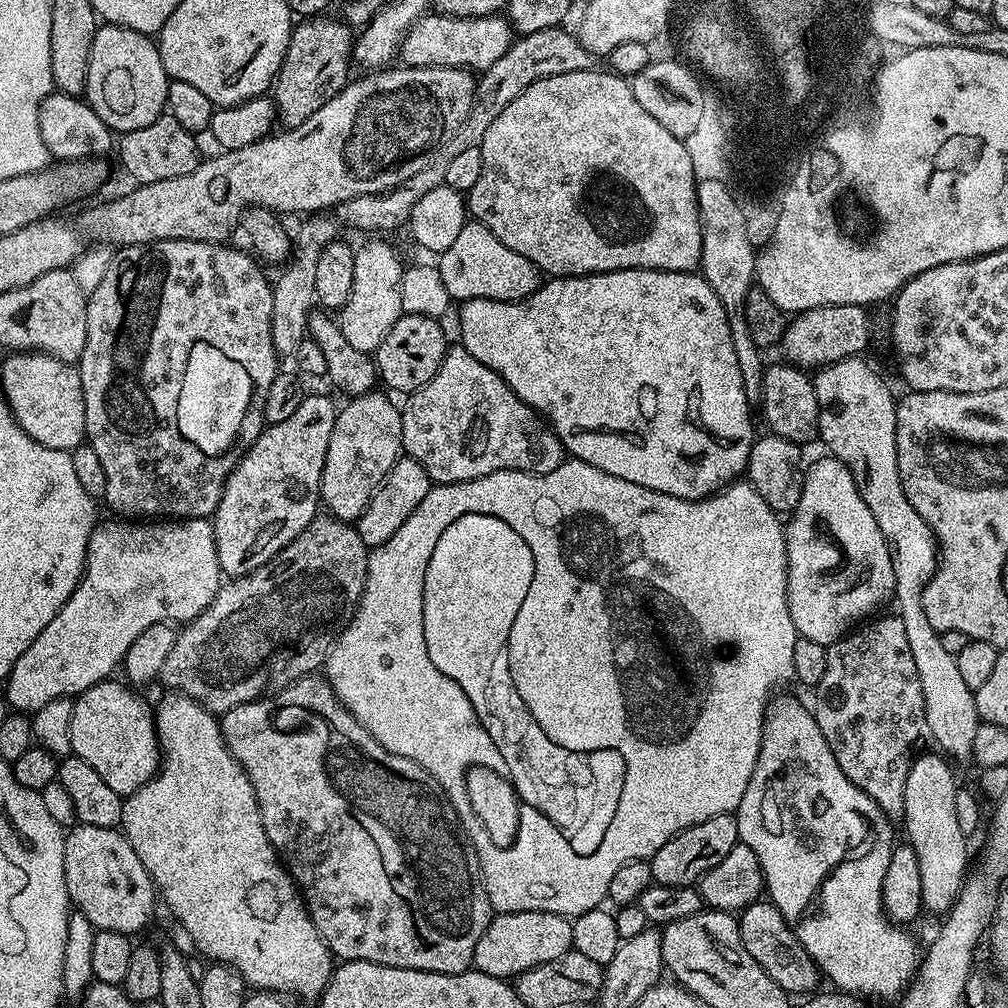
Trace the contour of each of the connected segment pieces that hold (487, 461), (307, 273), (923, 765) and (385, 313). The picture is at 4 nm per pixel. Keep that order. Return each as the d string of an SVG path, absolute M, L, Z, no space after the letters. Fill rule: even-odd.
M462 346L449 347L442 358L442 366L417 392L411 393L402 404L403 451L426 470L433 485L457 484L463 480L482 478L498 470L532 472L536 476L550 474L563 464L566 453L556 431L549 428L548 421L535 408L524 404L510 390L510 386L490 366L478 362Z
M312 214L297 232L291 245L291 257L283 265L284 273L272 284L272 317L270 318L270 338L274 342L277 357L295 357L298 345L306 338L307 322L317 307L314 290L314 266L327 244L337 239L338 224L331 215ZM329 216L329 217L328 217Z
M928 752L925 756L917 755L913 759L912 769L906 778L902 827L908 831L907 843L911 844L914 852L918 854L919 866L922 870L924 908L932 912L941 910L947 914L964 888L966 873L969 871L970 840L958 827L958 817L954 811L958 781L952 773L953 765L943 755L933 752Z
M372 238L369 244L355 249L354 286L344 307L339 309L338 323L343 337L355 349L369 354L390 334L394 322L404 312L400 284L403 282L405 265L400 265L396 252L387 244L387 239Z

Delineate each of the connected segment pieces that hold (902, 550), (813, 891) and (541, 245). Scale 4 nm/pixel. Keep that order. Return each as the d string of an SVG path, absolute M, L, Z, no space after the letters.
M848 356L833 364L825 364L815 373L814 383L820 407L819 439L829 448L835 459L841 460L850 470L858 490L862 494L862 502L870 506L870 514L878 522L878 530L882 530L882 538L886 538L886 546L890 550L890 566L894 566L895 615L899 616L902 627L906 630L906 639L910 645L910 654L914 654L914 666L918 666L918 678L922 682L922 698L924 699L924 727L927 735L932 735L940 743L939 751L945 757L956 760L968 760L974 750L974 736L978 734L978 726L982 723L976 709L976 694L966 686L962 674L958 670L956 658L942 647L940 633L930 626L930 618L926 618L926 610L922 606L922 594L932 577L936 574L938 563L938 545L932 527L910 506L910 498L906 498L906 490L902 490L902 478L898 474L898 454L896 453L896 406L897 397L892 397L888 384L860 356Z
M780 700L769 703L768 711L764 714L764 734L762 736L762 746L758 752L758 762L754 766L754 774L750 774L750 782L746 786L746 794L742 794L742 802L735 810L736 829L740 835L739 843L750 846L760 863L760 872L764 876L764 886L767 899L782 914L782 918L787 922L792 933L802 942L806 954L816 961L816 967L820 969L820 975L825 981L829 980L833 989L849 993L861 998L877 996L880 1000L895 1001L912 983L918 972L918 954L916 958L916 940L901 925L891 923L885 913L882 902L882 882L886 878L886 866L890 866L892 861L892 850L894 839L892 840L893 821L888 819L887 814L846 774L842 774L842 766L838 766L838 758L830 750L826 738L822 738L822 730L818 730L818 722L813 709L808 708L800 700Z
M601 70L554 74L554 78L542 78L538 82L534 82L534 86L526 86L526 90L522 90L522 94L518 94L518 98L514 98L514 102L510 102L510 106L506 106L506 110L502 110L502 114L498 114L498 118L492 123L490 130L486 130L486 138L480 144L479 150L482 154L482 174L479 176L478 182L474 182L474 186L466 193L466 207L471 219L477 220L480 224L485 224L494 234L494 238L498 238L498 242L502 242L507 248L514 250L514 254L522 254L522 258L529 260L541 273L549 272L547 274L549 277L559 278L561 276L596 276L600 272L617 272L631 268L657 268L660 272L696 272L699 269L704 229L700 226L700 213L696 210L696 185L698 181L694 167L691 166L687 146L685 146L684 141L679 140L674 134L670 134L670 130L666 130L666 126L660 125L655 118L650 118L650 114L646 114L646 110L642 110L641 104L634 98L631 83L625 77L618 76L611 70Z

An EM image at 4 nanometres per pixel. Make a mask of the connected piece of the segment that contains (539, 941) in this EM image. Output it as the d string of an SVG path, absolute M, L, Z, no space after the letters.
M501 912L489 920L478 946L474 946L472 963L475 971L508 980L532 967L542 966L573 949L572 923L567 916L549 912Z

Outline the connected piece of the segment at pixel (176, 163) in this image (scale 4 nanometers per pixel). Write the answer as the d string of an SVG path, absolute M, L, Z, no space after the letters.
M165 114L150 122L150 126L142 126L142 130L130 130L119 137L120 164L136 184L182 178L202 162L196 140L197 137L190 130L186 130L186 126L181 126L174 117Z

